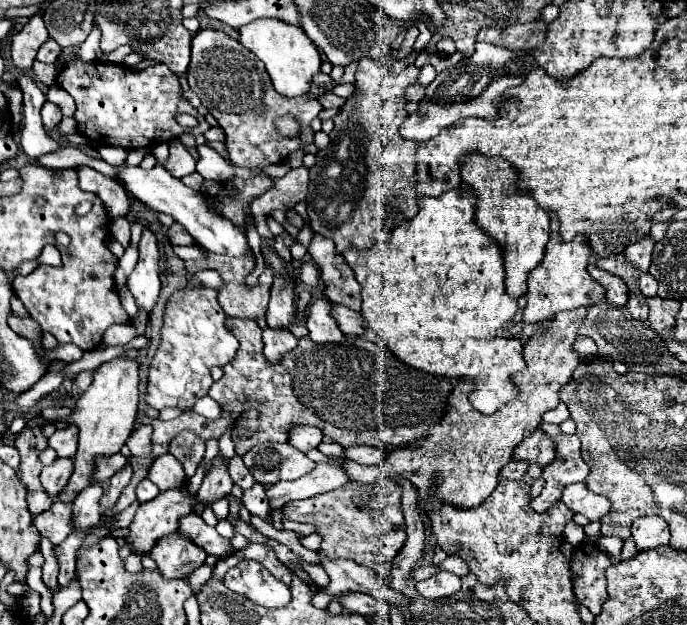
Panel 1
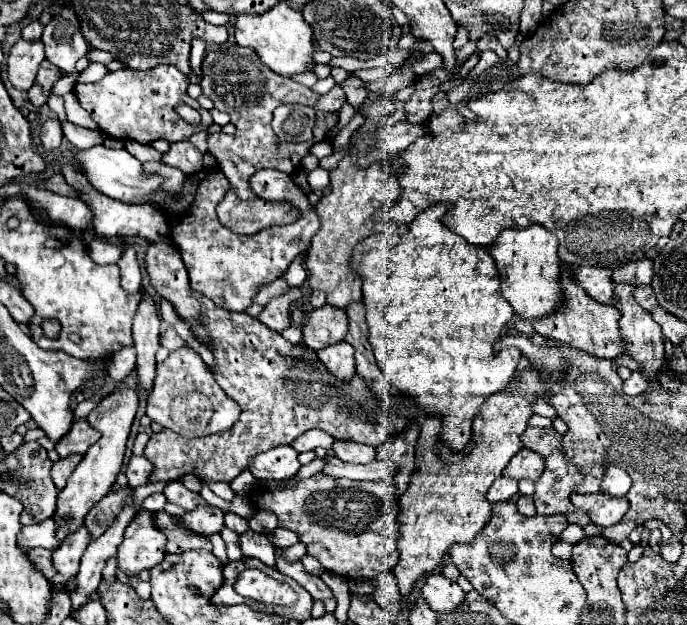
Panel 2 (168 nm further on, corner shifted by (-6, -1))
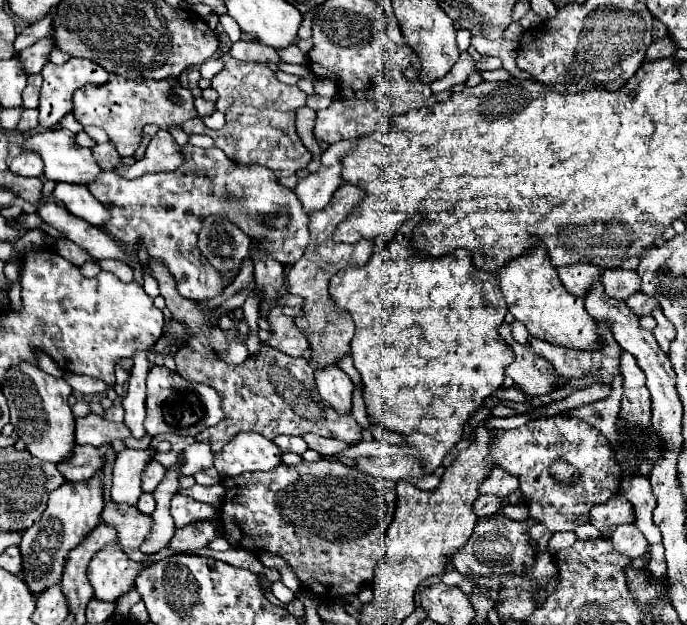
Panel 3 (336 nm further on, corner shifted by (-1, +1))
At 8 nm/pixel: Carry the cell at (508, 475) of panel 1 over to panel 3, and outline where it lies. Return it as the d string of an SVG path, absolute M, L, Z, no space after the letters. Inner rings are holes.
M479 495L479 499L473 505L473 511L477 517L491 517L501 509L501 501L499 497L491 497L491 495Z

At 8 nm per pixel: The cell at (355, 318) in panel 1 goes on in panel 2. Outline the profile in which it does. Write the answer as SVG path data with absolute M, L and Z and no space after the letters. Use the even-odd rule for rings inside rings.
M324 305L320 309L310 311L302 331L304 331L304 343L316 351L330 343L338 343L348 333L346 309Z

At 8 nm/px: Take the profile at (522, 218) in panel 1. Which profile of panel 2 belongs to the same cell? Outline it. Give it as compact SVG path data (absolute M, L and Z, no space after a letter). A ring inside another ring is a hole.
M530 225L522 231L504 229L500 237L492 243L490 255L494 257L502 279L502 295L524 319L536 319L560 307L562 301L558 285L560 257L556 251L558 251L556 237L542 225Z

